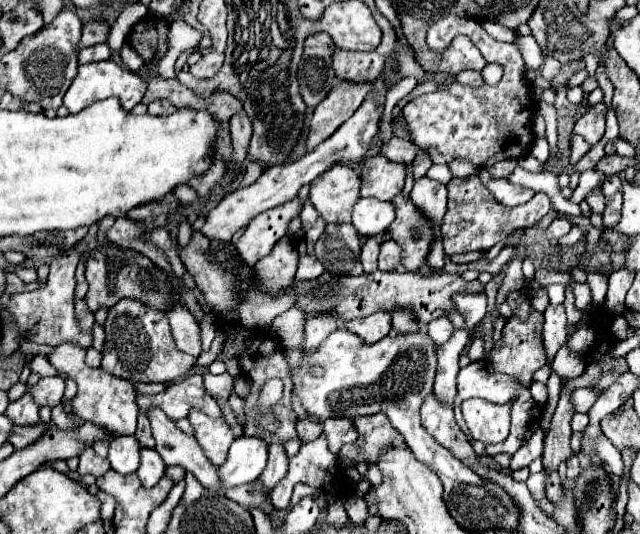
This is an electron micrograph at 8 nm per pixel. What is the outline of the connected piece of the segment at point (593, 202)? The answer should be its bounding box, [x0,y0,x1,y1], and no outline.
[585,189,605,213]

